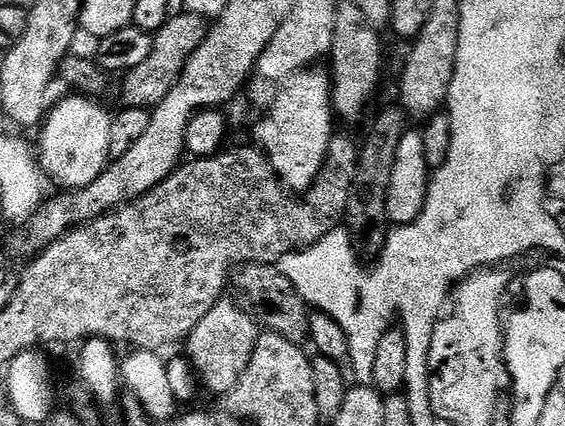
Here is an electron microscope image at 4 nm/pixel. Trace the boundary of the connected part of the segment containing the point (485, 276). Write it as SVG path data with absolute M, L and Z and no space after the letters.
M518 264L505 265L503 269L496 272L490 272L483 269L481 272L475 272L465 279L457 287L456 293L452 298L452 306L454 302L454 315L450 319L439 321L434 327L434 339L430 345L430 399L432 400L432 408L438 406L438 398L442 398L442 382L446 382L446 350L504 350L506 346L506 338L510 335L512 328L500 326L500 314L496 312L496 302L502 298L502 290L512 282L512 280L520 280L520 270Z

